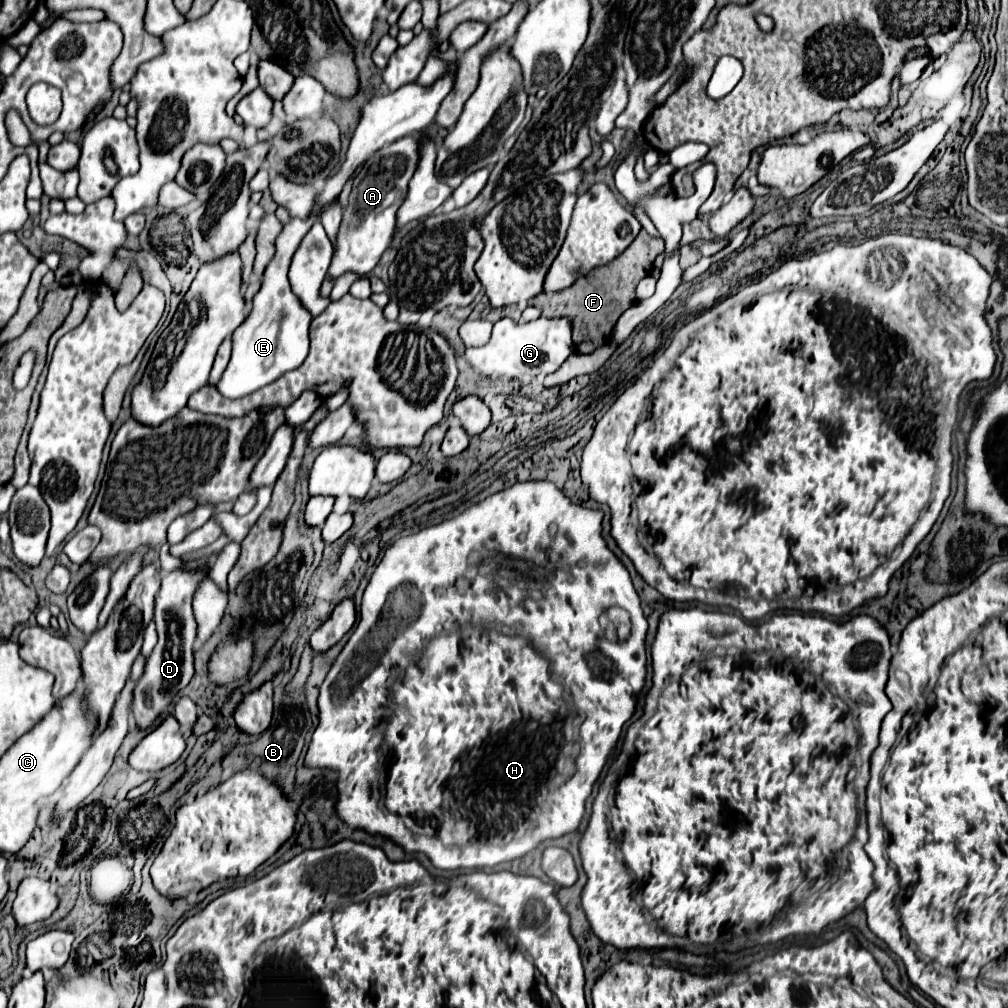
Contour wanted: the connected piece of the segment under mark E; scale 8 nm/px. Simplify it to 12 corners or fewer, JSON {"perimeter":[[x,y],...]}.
{"perimeter":[[312,220],[276,240],[216,388],[242,398],[308,356],[310,312],[288,266]]}

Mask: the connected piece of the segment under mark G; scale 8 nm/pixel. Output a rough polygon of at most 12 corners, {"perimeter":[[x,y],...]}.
{"perimeter":[[570,318],[494,324],[466,348],[484,376],[528,380],[572,352]]}

